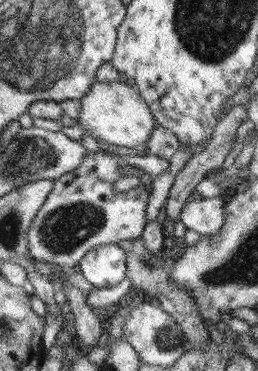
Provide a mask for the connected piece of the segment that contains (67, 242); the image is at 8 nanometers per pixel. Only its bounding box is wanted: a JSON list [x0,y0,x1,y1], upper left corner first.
[27,150,149,267]

